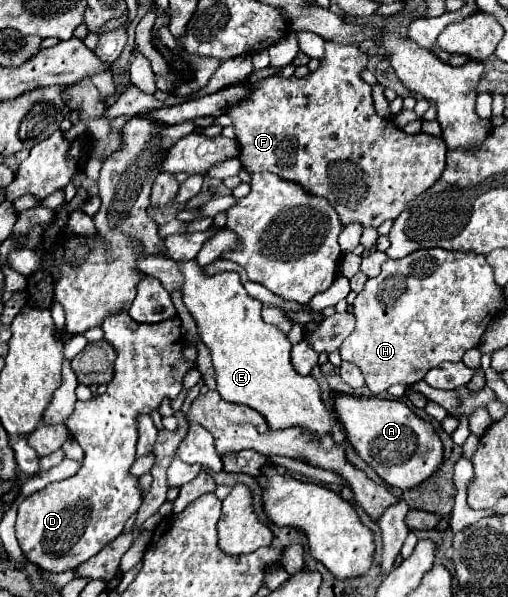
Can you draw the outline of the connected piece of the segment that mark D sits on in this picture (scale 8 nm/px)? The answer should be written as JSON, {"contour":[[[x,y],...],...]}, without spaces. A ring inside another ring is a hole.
{"contour":[[[127,311],[119,315],[109,315],[103,321],[105,341],[117,351],[115,359],[115,375],[107,385],[103,395],[95,395],[89,401],[77,401],[75,413],[65,421],[67,431],[71,437],[81,445],[85,451],[83,467],[77,475],[49,483],[45,489],[25,497],[17,507],[17,541],[23,549],[27,561],[39,565],[43,571],[63,573],[67,569],[75,569],[89,557],[97,555],[107,543],[111,543],[117,535],[123,533],[127,519],[139,509],[141,505],[141,489],[137,487],[137,479],[129,475],[129,467],[135,461],[135,445],[137,445],[137,417],[141,413],[151,413],[159,409],[163,399],[173,401],[183,389],[183,377],[189,369],[197,367],[195,361],[183,357],[183,347],[179,347],[181,335],[181,319],[167,319],[161,323],[137,323],[129,317]]]}

